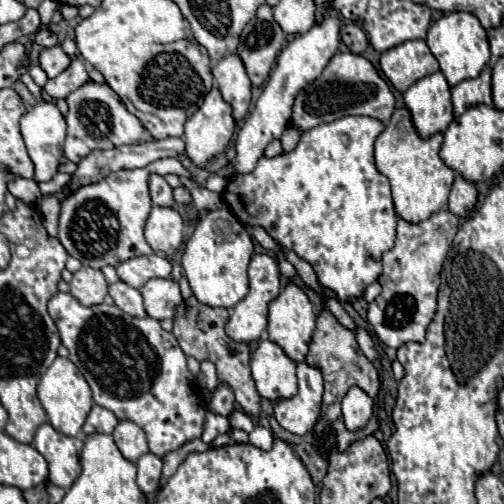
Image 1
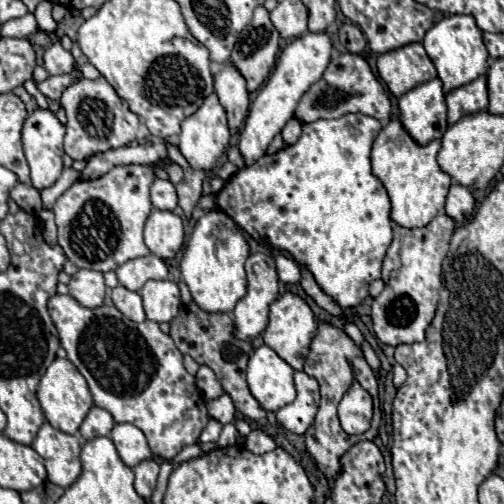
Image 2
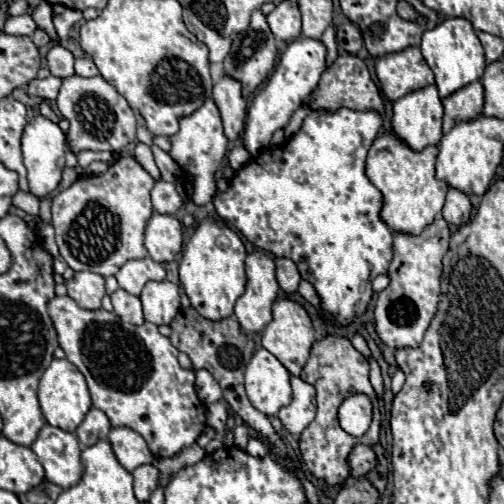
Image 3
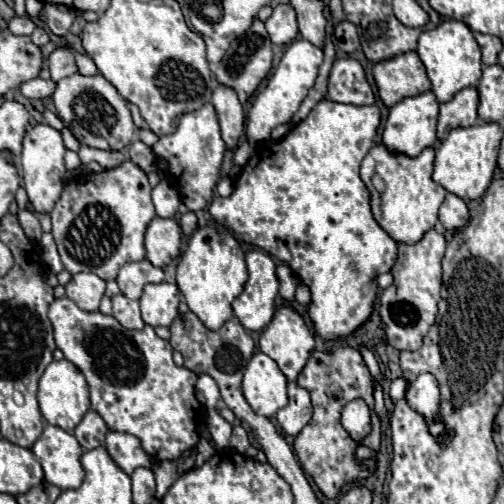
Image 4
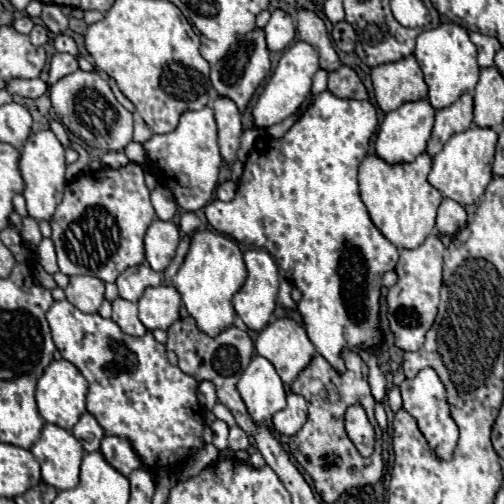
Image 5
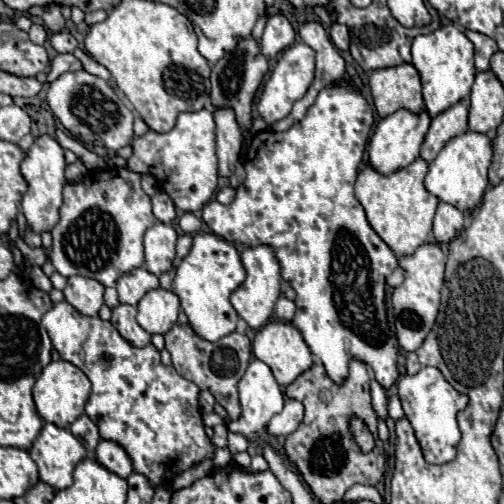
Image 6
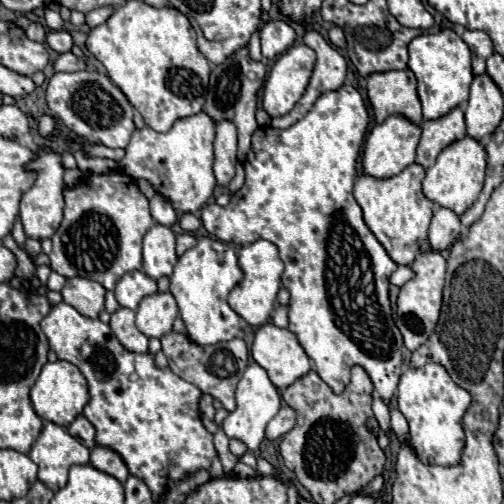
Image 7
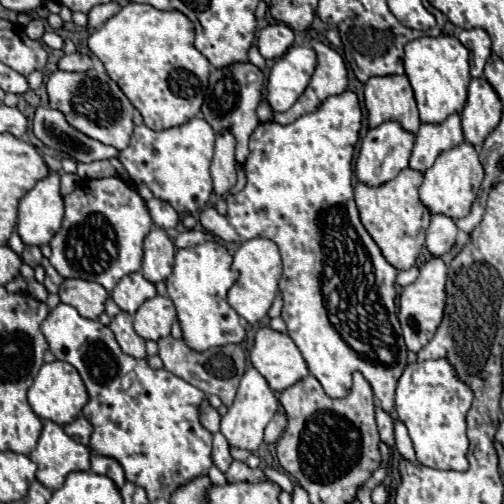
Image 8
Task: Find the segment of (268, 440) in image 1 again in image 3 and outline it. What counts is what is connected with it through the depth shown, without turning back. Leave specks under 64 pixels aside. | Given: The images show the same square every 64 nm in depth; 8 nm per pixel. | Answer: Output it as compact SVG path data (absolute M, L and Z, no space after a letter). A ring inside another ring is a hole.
M250 438L248 448L246 448L246 452L248 452L250 456L260 456L260 458L266 456L268 450L270 450L270 446L268 446L262 438Z

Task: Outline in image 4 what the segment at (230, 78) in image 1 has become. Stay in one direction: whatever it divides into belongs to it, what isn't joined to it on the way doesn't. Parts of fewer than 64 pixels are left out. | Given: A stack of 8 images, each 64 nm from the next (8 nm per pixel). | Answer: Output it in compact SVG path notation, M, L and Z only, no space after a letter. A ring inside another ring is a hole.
M218 86L212 94L212 106L216 108L218 114L222 140L228 150L234 150L244 132L244 112L236 92L232 88Z

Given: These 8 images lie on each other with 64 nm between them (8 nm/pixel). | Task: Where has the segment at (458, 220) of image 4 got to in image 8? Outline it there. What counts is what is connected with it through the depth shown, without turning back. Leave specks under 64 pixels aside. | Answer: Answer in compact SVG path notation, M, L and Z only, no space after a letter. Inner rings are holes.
M434 214L426 232L426 250L436 258L448 254L454 246L456 234L458 234L458 228L452 218Z

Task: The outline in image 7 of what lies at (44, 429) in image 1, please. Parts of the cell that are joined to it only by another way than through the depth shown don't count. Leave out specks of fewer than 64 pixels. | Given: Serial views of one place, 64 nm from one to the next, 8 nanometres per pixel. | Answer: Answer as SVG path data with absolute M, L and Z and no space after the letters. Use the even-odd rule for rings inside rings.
M44 422L40 438L28 456L38 464L38 480L56 492L66 486L70 466L88 464L90 450L72 438L66 428Z

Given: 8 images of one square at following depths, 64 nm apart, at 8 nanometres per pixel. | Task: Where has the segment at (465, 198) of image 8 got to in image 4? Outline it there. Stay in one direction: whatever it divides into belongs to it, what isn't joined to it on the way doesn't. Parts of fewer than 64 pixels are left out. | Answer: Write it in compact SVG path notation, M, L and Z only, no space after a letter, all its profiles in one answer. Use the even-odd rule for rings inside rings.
M482 122L482 124L470 126L470 128L452 130L448 134L448 138L436 150L432 180L436 184L440 184L446 192L462 198L464 202L478 200L486 192L488 184L492 182L500 140L502 140L502 128L492 122L490 124Z

